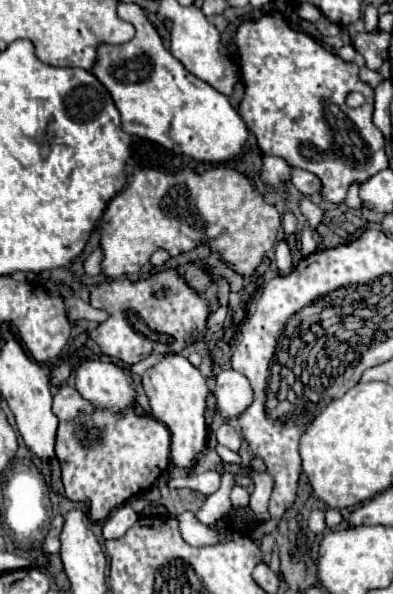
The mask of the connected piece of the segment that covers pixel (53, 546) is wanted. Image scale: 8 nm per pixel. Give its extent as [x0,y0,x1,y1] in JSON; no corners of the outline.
[42,516,64,554]

